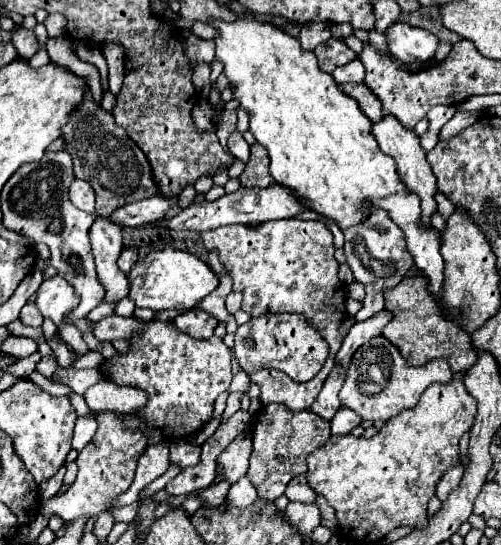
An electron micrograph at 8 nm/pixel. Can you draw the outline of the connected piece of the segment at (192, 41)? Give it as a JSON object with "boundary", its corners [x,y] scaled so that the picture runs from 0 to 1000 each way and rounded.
{"boundary":[[[369,62],[365,77],[373,84],[373,106],[381,114],[389,114],[389,110],[405,110],[413,117],[425,114],[425,106],[429,106],[429,73],[401,73],[389,62]]]}

